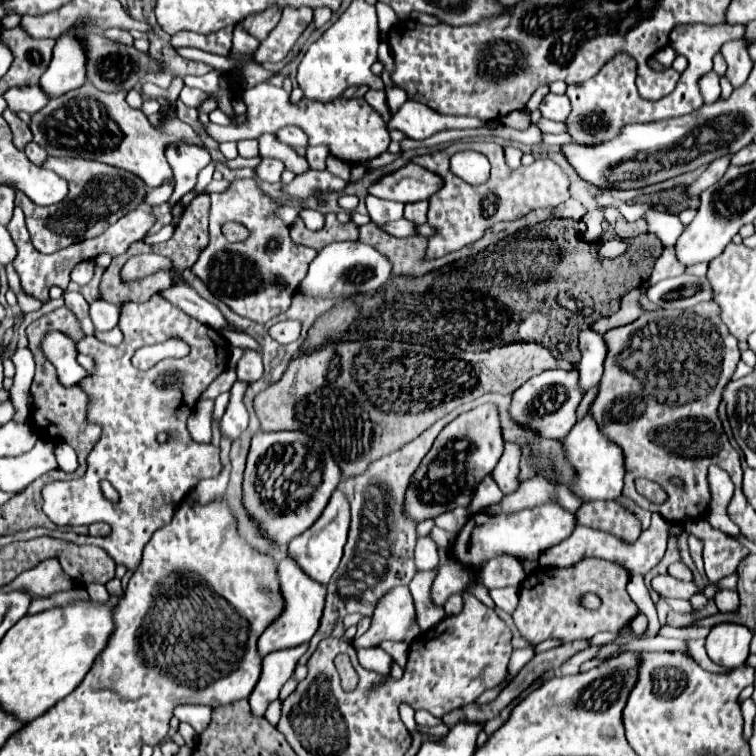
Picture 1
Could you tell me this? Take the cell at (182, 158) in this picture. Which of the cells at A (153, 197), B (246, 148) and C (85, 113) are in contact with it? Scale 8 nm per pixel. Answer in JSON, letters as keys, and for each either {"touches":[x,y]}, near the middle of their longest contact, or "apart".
{"A":{"touches":[172,191]},"B":"apart","C":{"touches":[176,145]}}

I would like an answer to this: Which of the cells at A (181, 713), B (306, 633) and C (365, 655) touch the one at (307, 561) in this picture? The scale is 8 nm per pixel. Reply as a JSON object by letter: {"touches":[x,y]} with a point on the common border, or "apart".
{"A":"apart","B":{"touches":[305,571]},"C":"apart"}

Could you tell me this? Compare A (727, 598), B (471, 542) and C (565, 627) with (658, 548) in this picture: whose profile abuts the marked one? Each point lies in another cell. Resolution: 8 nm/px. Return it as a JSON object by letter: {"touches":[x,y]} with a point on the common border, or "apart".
{"A":"apart","B":{"touches":[557,544]},"C":{"touches":[589,558]}}

